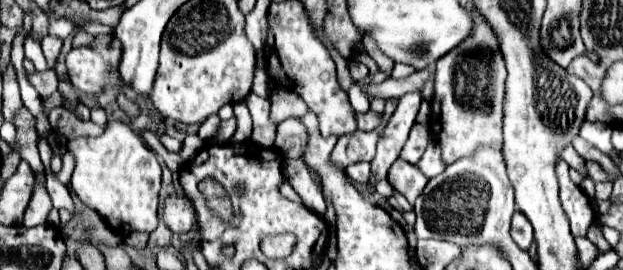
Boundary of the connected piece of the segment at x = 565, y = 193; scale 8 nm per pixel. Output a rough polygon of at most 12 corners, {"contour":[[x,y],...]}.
{"contour":[[558,162],[560,202],[574,236],[586,236],[594,222],[588,196]]}

